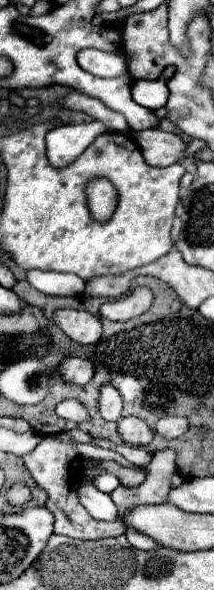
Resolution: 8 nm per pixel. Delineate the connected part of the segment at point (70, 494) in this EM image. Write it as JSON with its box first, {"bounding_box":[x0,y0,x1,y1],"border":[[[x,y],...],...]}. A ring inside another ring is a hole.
{"bounding_box":[24,432,126,540],"border":[[[66,432],[60,434],[60,440],[56,436],[44,436],[42,442],[30,454],[24,456],[24,464],[30,470],[36,486],[48,492],[46,508],[56,518],[54,534],[82,538],[82,540],[98,540],[98,538],[112,538],[112,536],[124,534],[126,524],[122,520],[112,520],[112,526],[106,526],[106,522],[94,520],[88,514],[88,510],[80,504],[80,498],[78,498],[80,470],[78,470],[78,462],[76,462],[78,454],[72,450],[72,446],[68,442],[70,442],[70,436]]]}

